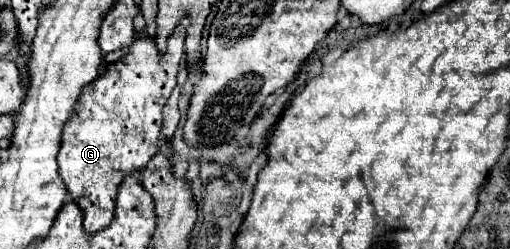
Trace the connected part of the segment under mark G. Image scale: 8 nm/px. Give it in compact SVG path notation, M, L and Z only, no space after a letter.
M185 16L179 26L175 26L165 52L159 52L153 42L153 32L137 32L135 42L125 54L109 64L103 76L97 76L81 90L75 110L63 126L61 150L57 156L59 174L71 198L83 210L83 226L87 232L109 226L119 184L127 174L137 174L159 150L161 110L177 86L177 74L185 60L185 32L189 24Z

